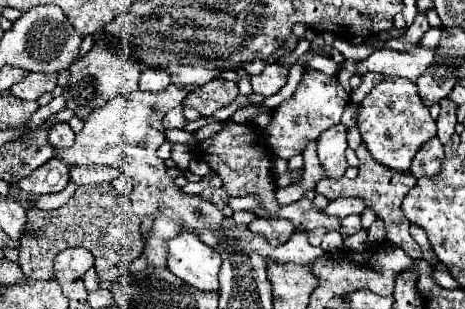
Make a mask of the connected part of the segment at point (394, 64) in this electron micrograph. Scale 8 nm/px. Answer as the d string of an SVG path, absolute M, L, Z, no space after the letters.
M414 47L412 51L392 51L392 49L376 49L368 59L358 63L358 75L368 71L376 71L382 75L396 75L418 81L420 75L434 65L434 53L426 47Z

